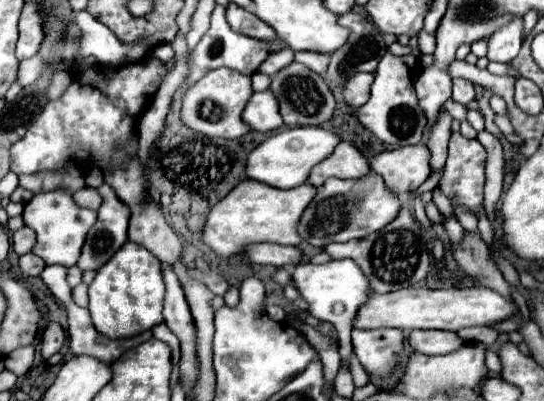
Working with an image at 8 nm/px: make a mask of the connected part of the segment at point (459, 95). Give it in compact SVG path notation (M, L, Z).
M453 79L453 99L457 103L467 105L475 99L475 85L467 79Z

